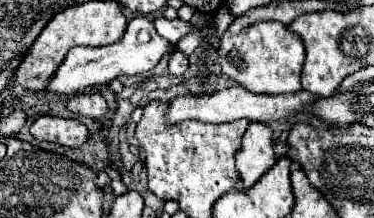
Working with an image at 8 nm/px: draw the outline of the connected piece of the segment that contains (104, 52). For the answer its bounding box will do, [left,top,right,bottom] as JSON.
[46,16,176,98]

